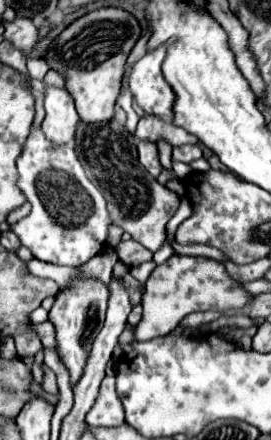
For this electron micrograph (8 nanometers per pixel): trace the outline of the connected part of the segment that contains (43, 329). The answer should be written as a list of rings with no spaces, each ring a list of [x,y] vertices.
[[[49,320],[41,322],[41,324],[33,324],[31,330],[41,338],[45,348],[55,348],[55,328],[53,328],[53,324]]]

